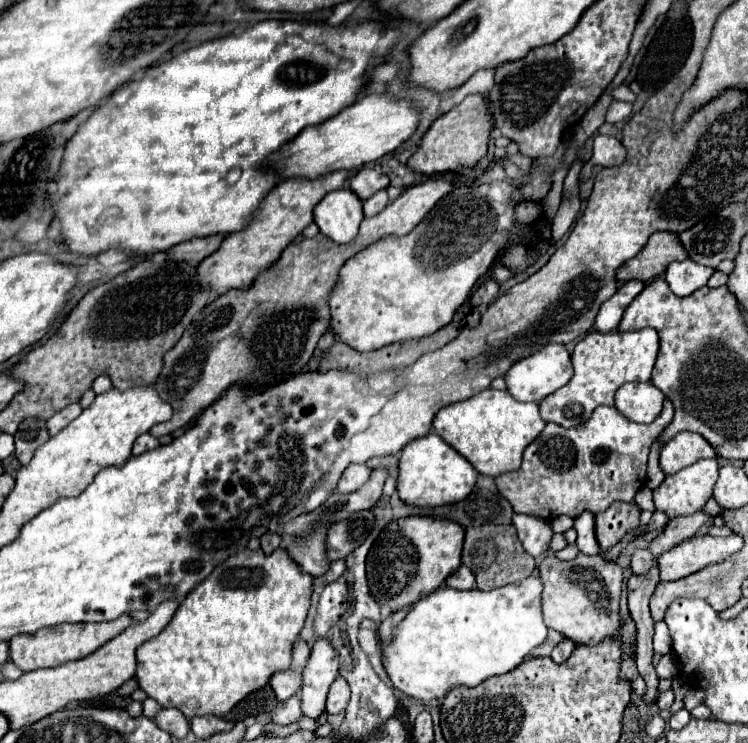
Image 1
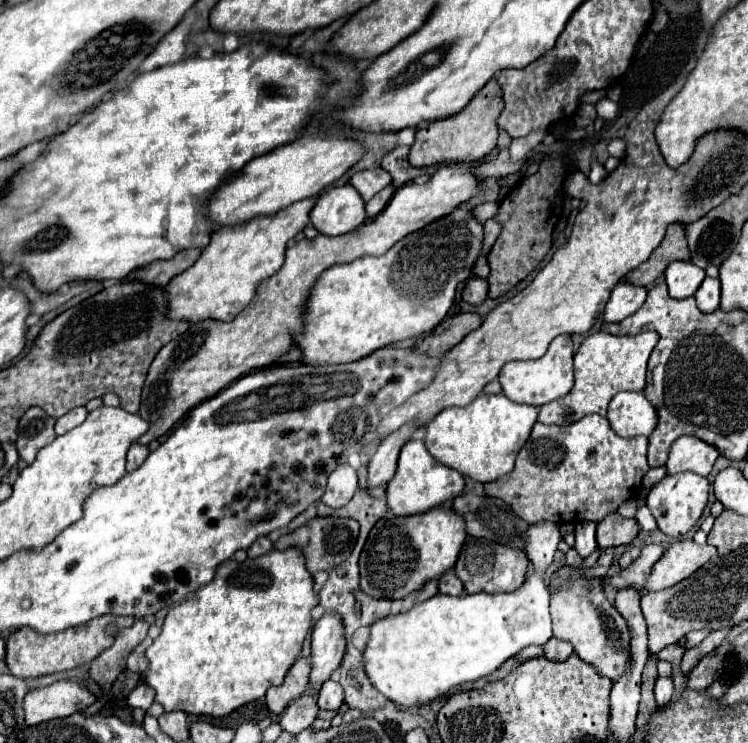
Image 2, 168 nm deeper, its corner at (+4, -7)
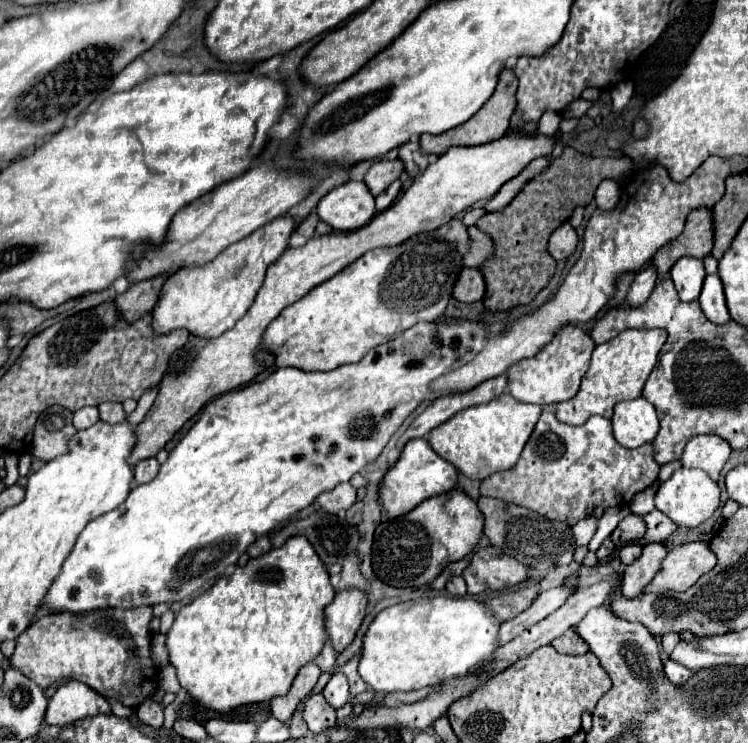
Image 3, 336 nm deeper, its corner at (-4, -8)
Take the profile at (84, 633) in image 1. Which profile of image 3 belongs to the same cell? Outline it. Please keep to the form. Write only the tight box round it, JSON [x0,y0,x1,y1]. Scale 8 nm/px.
[10,606,158,706]

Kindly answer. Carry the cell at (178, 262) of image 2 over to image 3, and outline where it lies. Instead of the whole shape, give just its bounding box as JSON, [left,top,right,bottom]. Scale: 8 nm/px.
[114,274,170,324]

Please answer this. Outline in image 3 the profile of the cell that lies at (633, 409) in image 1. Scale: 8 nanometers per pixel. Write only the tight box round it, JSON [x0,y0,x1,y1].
[612,398,658,448]

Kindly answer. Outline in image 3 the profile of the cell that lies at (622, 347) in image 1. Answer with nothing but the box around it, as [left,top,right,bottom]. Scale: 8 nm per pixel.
[558,330,666,424]

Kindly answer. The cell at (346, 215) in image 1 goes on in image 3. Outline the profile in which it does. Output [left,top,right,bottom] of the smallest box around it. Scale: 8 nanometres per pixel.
[318,182,376,230]

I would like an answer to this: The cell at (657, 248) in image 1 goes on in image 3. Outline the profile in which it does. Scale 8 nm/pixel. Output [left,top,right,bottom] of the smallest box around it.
[652,208,714,276]

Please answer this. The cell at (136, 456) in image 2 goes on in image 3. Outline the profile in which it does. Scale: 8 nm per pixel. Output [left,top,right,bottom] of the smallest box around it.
[134,458,160,484]

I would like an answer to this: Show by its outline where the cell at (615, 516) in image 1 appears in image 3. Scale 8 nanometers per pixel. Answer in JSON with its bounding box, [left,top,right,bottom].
[610,514,646,548]

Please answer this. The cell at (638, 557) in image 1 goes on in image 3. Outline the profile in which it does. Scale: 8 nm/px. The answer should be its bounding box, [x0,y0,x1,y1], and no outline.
[618,544,642,566]

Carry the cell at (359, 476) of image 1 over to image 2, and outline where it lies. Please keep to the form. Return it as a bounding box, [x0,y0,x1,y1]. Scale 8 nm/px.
[322,465,358,507]

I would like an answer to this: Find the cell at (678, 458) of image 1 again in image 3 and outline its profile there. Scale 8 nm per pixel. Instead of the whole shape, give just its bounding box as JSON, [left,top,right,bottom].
[682,434,732,480]

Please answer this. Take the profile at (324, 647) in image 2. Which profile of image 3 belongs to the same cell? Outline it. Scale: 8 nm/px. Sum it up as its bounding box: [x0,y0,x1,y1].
[166,536,368,712]

